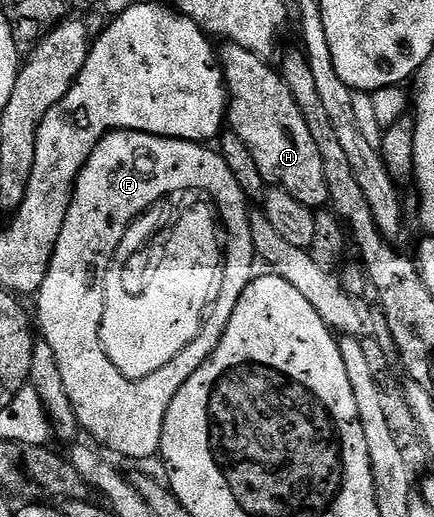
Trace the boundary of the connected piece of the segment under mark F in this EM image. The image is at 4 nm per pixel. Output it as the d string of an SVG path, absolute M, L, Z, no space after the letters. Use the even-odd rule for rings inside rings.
M109 133L78 172L50 270L36 294L36 325L41 340L46 341L56 355L60 379L64 379L64 391L68 391L79 426L85 432L87 429L103 450L111 449L134 461L142 461L153 453L155 456L161 450L164 415L168 415L176 391L180 391L180 387L204 367L212 351L216 351L228 327L228 319L232 319L232 311L236 311L236 303L240 303L240 295L244 295L256 276L254 265L257 266L258 260L252 242L251 206L221 152L210 148L214 147L197 141L154 137L151 133ZM184 191L207 193L211 197L207 198L216 206L221 228L225 236L228 235L221 282L200 327L200 335L196 335L172 363L160 367L160 371L143 381L133 381L116 371L100 343L108 267L132 222L150 206Z

